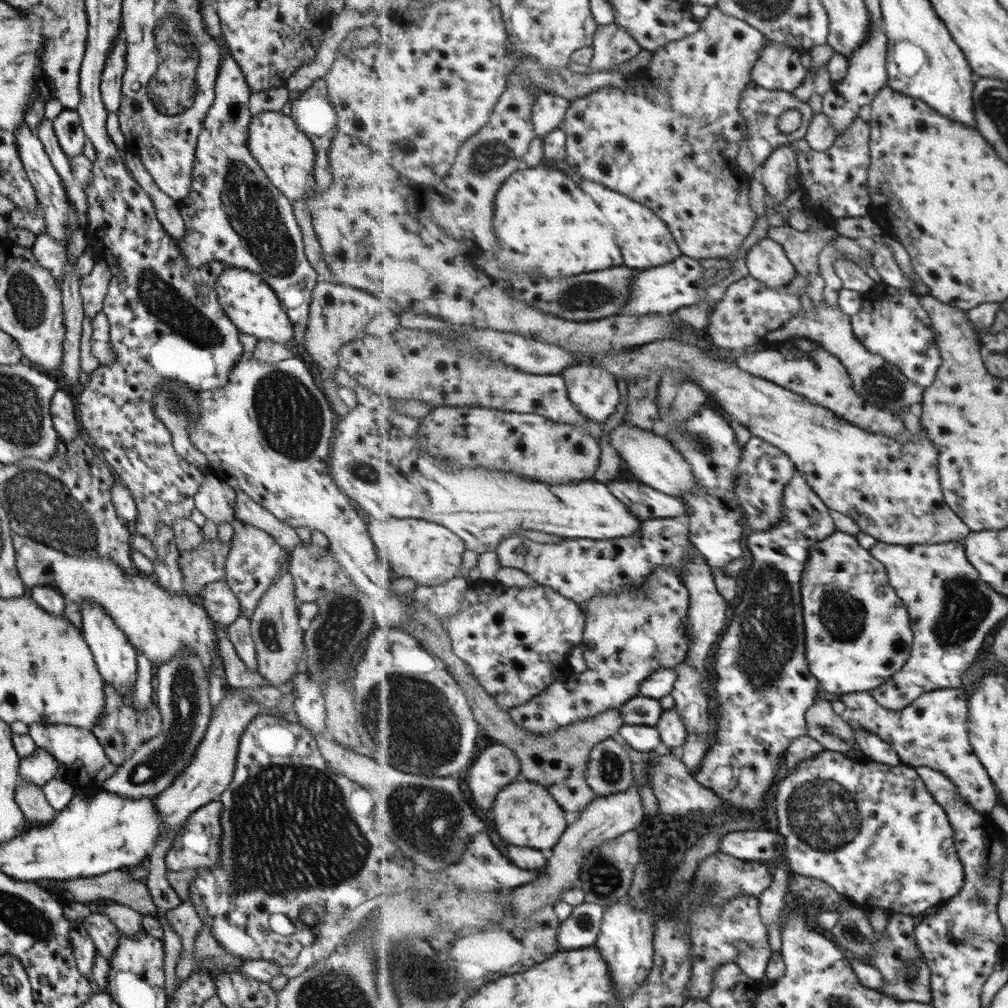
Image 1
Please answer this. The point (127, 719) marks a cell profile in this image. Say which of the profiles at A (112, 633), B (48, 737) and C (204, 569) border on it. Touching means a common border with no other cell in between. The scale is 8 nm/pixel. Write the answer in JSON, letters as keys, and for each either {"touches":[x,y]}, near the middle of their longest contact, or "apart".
{"A":{"touches":[116,690]},"B":{"touches":[102,748]},"C":"apart"}

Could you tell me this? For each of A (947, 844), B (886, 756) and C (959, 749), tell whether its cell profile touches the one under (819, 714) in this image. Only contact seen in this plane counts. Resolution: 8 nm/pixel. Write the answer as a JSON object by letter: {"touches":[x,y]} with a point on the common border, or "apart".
{"A":{"touches":[835,751]},"B":{"touches":[855,740]},"C":{"touches":[848,722]}}

